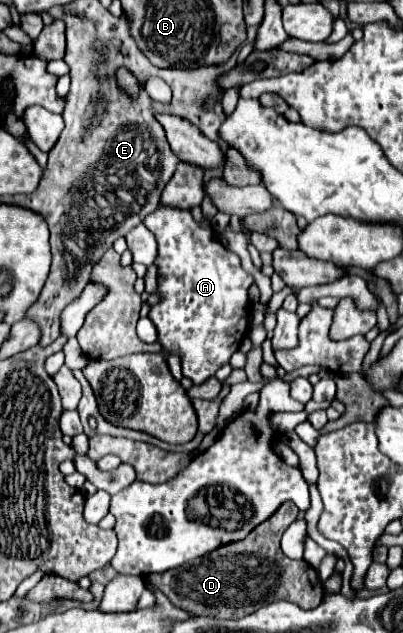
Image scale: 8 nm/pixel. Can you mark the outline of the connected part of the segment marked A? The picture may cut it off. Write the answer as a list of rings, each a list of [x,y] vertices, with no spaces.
[[[157,207],[151,215],[143,219],[143,223],[151,233],[155,233],[155,239],[159,243],[159,255],[155,263],[159,265],[159,295],[163,297],[161,303],[151,307],[149,319],[157,327],[163,351],[179,355],[183,365],[183,375],[189,377],[195,385],[199,385],[207,377],[215,375],[215,371],[221,365],[229,363],[241,339],[247,335],[249,331],[247,289],[253,283],[253,277],[249,277],[243,271],[239,257],[229,249],[225,249],[211,233],[211,229],[203,229],[197,225],[197,221],[191,217],[189,211]]]

